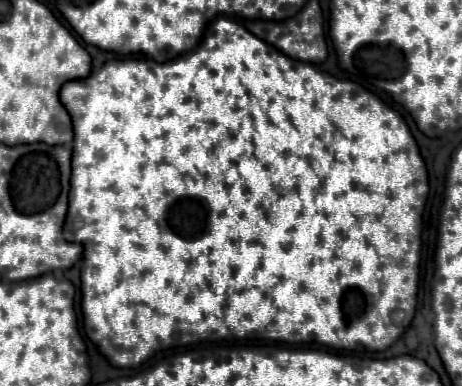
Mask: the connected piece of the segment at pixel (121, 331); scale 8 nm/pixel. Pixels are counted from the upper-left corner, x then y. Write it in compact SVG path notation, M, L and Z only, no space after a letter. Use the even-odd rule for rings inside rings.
M219 17L213 23L211 35L207 35L193 51L179 55L175 61L157 63L153 59L133 59L133 57L115 59L115 61L107 63L107 67L91 73L85 79L67 81L61 87L59 97L61 97L61 103L65 105L67 113L71 115L73 133L75 133L75 149L73 149L73 161L71 161L69 211L67 211L67 219L65 219L65 225L63 225L63 235L65 235L65 239L69 243L83 245L83 269L81 269L81 295L83 297L81 297L81 309L83 309L83 319L85 319L85 333L97 345L97 349L109 359L111 365L115 365L115 367L137 367L145 359L153 357L159 351L165 351L171 345L193 345L193 343L197 343L201 339L207 339L207 337L245 339L245 337L257 333L261 337L267 337L267 339L273 339L273 341L283 341L283 343L293 343L293 345L319 343L319 345L333 347L333 349L343 349L343 351L383 351L383 349L391 347L403 335L401 327L405 331L407 323L411 323L411 319L415 315L417 279L419 279L419 245L421 245L419 229L421 229L421 215L423 215L423 207L425 207L425 199L427 199L429 187L427 187L425 163L417 153L419 149L417 149L415 139L411 137L411 133L409 133L405 121L401 119L401 115L397 111L393 111L391 107L387 107L379 97L375 97L373 93L365 91L361 85L357 85L353 81L325 75L325 73L317 71L313 65L309 65L309 63L285 57L275 47L263 43L261 39L251 35L245 27L229 21L227 17ZM415 171L417 171L417 203L415 203ZM347 299L351 299L351 315L345 317L343 303L347 303Z

